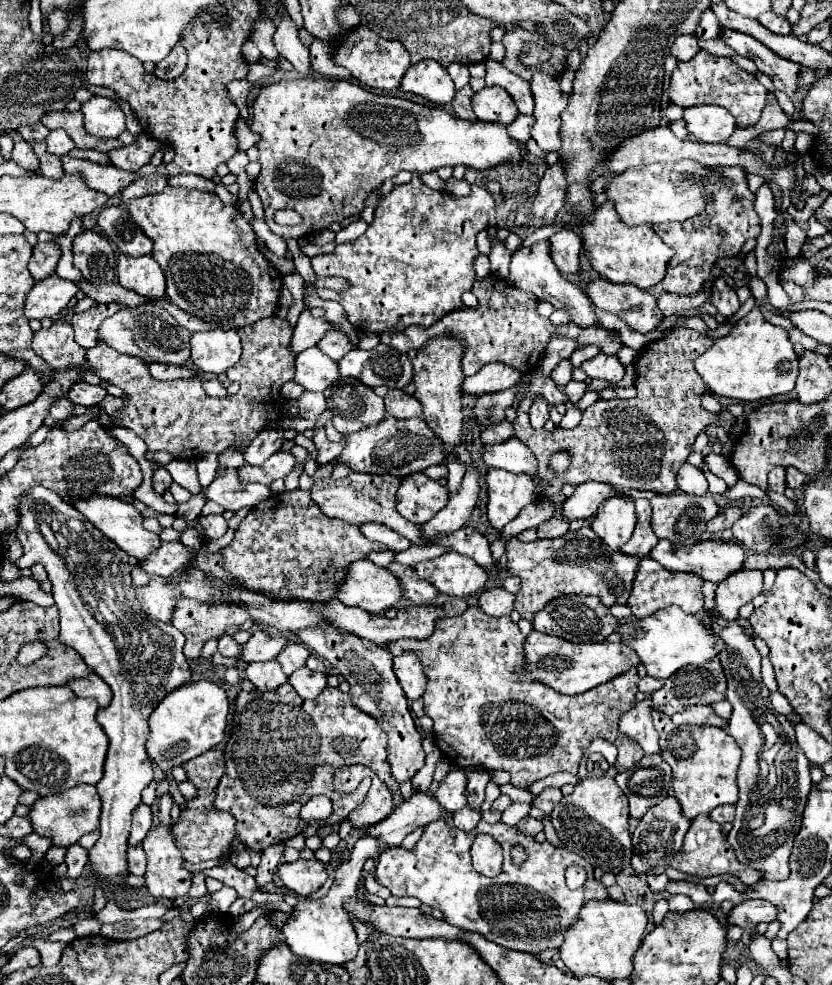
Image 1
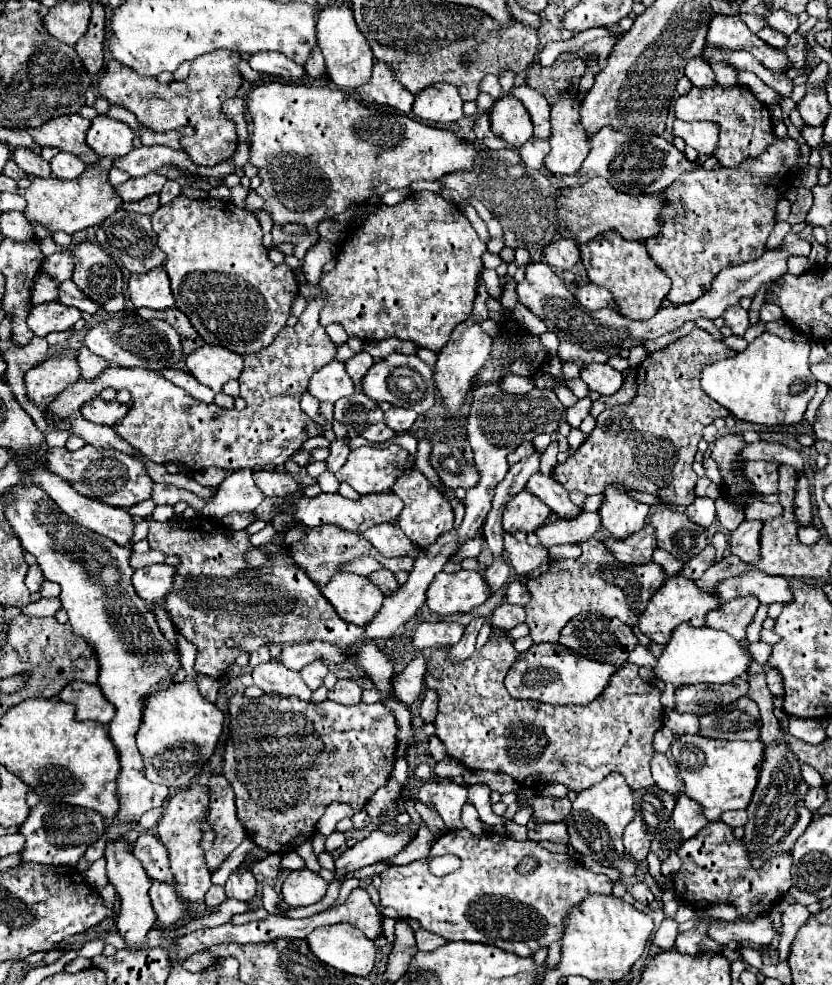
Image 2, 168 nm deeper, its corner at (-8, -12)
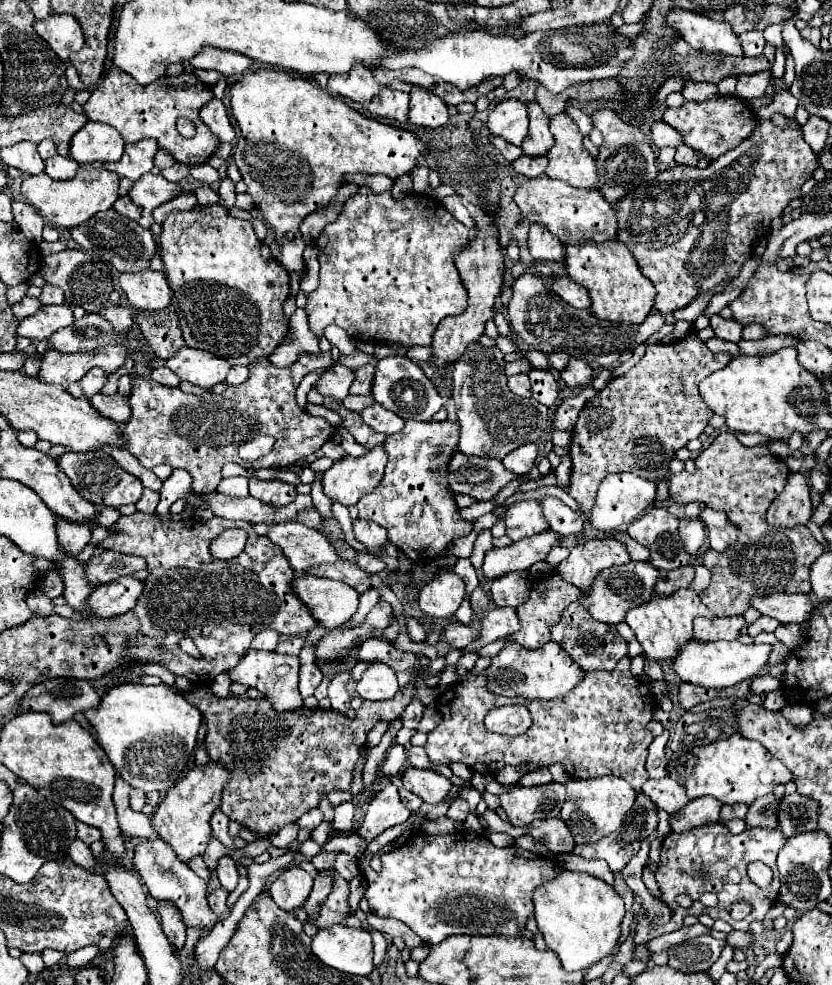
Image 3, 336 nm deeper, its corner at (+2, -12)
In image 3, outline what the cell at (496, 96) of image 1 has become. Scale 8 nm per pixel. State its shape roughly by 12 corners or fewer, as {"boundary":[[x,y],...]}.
{"boundary":[[507,98],[489,110],[493,136],[521,146],[529,128],[527,106]]}

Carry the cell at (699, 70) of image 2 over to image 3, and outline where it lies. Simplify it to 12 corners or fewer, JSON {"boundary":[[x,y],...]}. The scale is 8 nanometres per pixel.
{"boundary":[[687,82],[683,98],[703,102],[719,96],[717,84]]}

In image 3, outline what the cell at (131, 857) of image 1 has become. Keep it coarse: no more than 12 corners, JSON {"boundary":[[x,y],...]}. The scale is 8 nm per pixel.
{"boundary":[[159,904],[161,926],[171,946],[181,950],[185,926],[173,904]]}

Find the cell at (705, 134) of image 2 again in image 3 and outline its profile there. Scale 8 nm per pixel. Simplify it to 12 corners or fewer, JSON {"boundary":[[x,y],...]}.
{"boundary":[[653,122],[651,146],[677,148],[683,144],[679,132],[665,122]]}

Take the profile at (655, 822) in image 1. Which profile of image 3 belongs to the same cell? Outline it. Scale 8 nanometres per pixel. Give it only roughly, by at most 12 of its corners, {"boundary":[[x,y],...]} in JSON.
{"boundary":[[695,798],[671,820],[673,832],[719,820],[719,800]]}

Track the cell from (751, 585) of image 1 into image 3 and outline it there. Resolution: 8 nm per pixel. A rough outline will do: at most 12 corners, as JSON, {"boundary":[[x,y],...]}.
{"boundary":[[695,618],[699,642],[737,640],[745,620]]}

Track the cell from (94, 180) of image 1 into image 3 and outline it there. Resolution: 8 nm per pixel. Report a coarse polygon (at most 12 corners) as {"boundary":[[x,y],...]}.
{"boundary":[[145,174],[129,192],[151,212],[179,194],[179,184]]}

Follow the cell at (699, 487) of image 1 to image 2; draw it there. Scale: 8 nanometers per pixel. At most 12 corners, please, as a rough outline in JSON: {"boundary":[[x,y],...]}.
{"boundary":[[697,496],[685,514],[709,528],[715,522],[715,500]]}

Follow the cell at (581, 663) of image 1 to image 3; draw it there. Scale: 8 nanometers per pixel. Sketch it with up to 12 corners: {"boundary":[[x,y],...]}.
{"boundary":[[507,640],[487,666],[487,690],[553,700],[583,678],[557,642]]}

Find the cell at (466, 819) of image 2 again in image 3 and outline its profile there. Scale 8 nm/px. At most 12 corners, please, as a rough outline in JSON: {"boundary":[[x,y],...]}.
{"boundary":[[463,798],[449,806],[447,816],[463,822],[469,814],[469,804]]}

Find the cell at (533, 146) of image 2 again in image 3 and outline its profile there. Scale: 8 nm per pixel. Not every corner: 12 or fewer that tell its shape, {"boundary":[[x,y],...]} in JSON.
{"boundary":[[527,158],[513,162],[515,172],[539,178],[547,168],[547,158]]}

